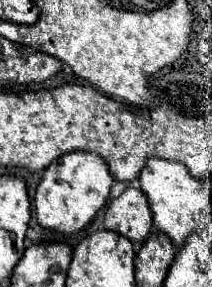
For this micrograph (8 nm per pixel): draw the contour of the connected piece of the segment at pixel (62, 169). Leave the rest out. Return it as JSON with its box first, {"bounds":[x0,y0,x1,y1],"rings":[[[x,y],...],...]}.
{"bounds":[35,151,113,237],"rings":[[[75,151],[59,157],[45,169],[41,183],[35,193],[35,211],[37,221],[43,229],[51,233],[59,233],[71,237],[85,229],[97,215],[97,211],[105,205],[109,197],[113,177],[105,165],[105,161],[87,151]]]}

